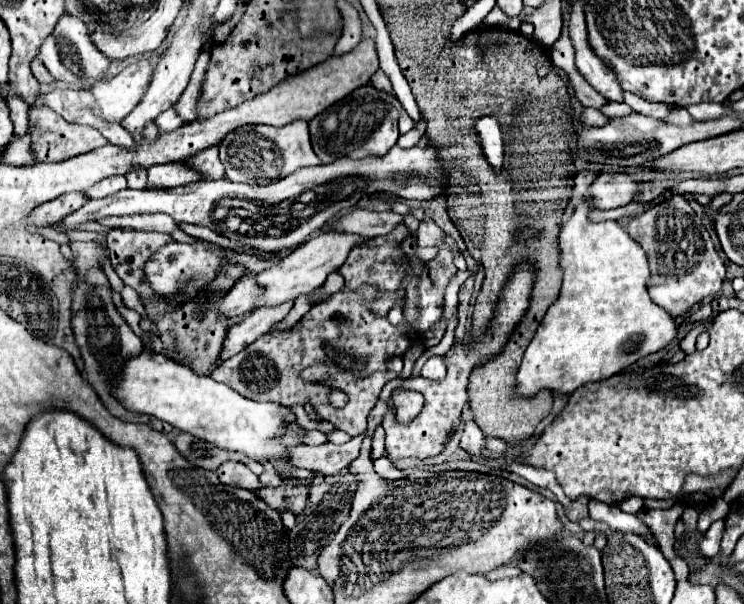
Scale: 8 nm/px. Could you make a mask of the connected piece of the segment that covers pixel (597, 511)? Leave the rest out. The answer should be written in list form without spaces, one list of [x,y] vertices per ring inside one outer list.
[[[590,501],[588,503],[588,517],[594,519],[594,521],[602,521],[616,531],[640,533],[642,537],[650,535],[650,529],[636,515],[622,513],[618,505],[608,505],[608,503],[602,503],[602,501]]]

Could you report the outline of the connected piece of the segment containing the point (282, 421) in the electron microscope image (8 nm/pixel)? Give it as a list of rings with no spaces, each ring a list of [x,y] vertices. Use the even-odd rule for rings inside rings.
[[[146,349],[140,357],[132,357],[132,361],[124,365],[120,385],[116,385],[116,397],[120,397],[120,403],[126,409],[152,415],[220,449],[240,451],[252,459],[264,457],[274,461],[286,457],[290,445],[302,443],[298,437],[300,427],[292,423],[294,417],[288,407],[250,401],[232,391],[228,385],[216,383],[212,377],[200,377],[186,365],[168,361],[168,357]]]

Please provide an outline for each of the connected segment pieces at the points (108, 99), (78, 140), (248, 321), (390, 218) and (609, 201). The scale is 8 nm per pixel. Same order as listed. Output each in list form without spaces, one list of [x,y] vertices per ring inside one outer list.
[[[140,59],[124,67],[116,77],[100,83],[92,89],[104,117],[120,123],[142,99],[152,79],[152,65],[148,59]]]
[[[44,105],[30,107],[28,117],[30,117],[30,131],[32,131],[32,155],[36,157],[36,161],[66,161],[70,157],[88,153],[108,143],[100,131],[86,125],[72,125]]]
[[[282,303],[278,307],[262,307],[252,311],[242,321],[236,321],[228,329],[228,337],[224,339],[224,353],[220,353],[220,361],[226,361],[246,349],[252,341],[268,333],[278,321],[282,321],[288,311],[292,309],[292,303]]]
[[[354,209],[352,213],[340,217],[332,231],[336,233],[356,233],[360,237],[372,239],[378,235],[388,235],[404,217],[392,211],[376,213],[376,211],[364,211],[364,209]]]
[[[602,173],[588,187],[584,199],[590,201],[594,209],[616,209],[628,205],[640,183],[630,181],[628,173]]]

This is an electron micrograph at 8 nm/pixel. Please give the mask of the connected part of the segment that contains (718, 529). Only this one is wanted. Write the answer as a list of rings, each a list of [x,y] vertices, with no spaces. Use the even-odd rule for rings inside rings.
[[[720,519],[720,521],[714,521],[714,523],[710,525],[710,529],[700,537],[700,543],[698,543],[698,551],[696,551],[696,555],[706,557],[706,559],[718,555],[722,535],[724,535],[724,521]]]

